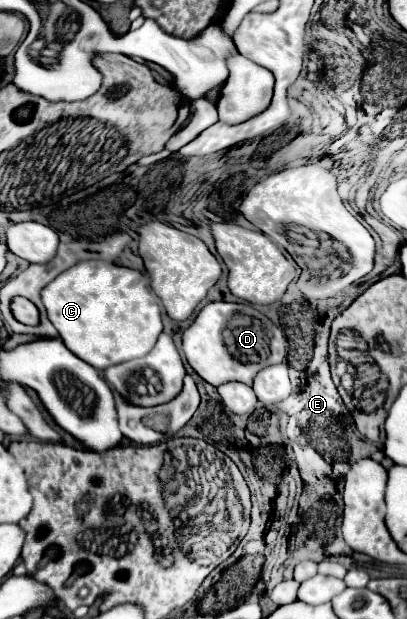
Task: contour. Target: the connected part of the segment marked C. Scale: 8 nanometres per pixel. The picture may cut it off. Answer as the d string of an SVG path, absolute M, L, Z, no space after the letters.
M104 260L78 262L76 266L62 272L56 280L52 280L42 290L42 300L48 310L50 322L60 332L66 348L94 368L104 370L112 364L122 364L122 362L146 356L162 332L158 296L148 286L146 276L140 274L138 270L116 266L112 262L104 262Z

